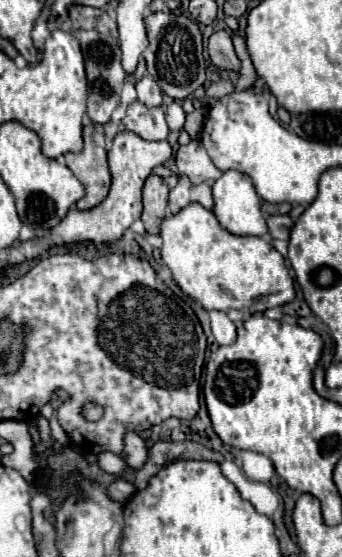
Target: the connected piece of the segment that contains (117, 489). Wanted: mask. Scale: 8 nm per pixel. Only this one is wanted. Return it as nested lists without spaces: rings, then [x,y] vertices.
[[[116,480],[112,486],[110,486],[110,496],[114,498],[114,500],[118,500],[118,502],[122,502],[122,504],[126,504],[128,500],[132,500],[132,496],[136,494],[136,486],[134,484],[130,484],[130,482],[126,482],[126,480]]]

